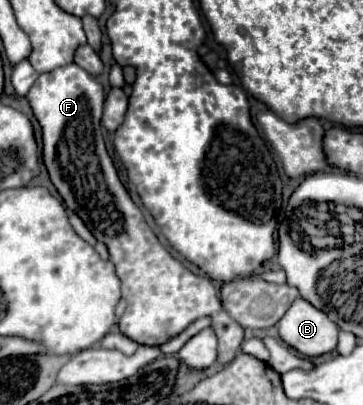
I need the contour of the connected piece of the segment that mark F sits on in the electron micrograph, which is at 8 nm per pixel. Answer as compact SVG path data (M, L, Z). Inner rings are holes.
M71 63L41 73L33 89L29 89L27 99L43 127L43 161L53 185L65 199L67 209L85 221L97 241L107 245L111 261L117 267L123 299L127 301L127 309L119 319L121 333L139 345L163 345L195 319L211 317L211 329L217 333L219 341L217 363L225 365L233 361L245 339L245 329L225 313L213 281L191 273L159 243L139 207L119 181L101 135L105 103L103 85L85 69Z

